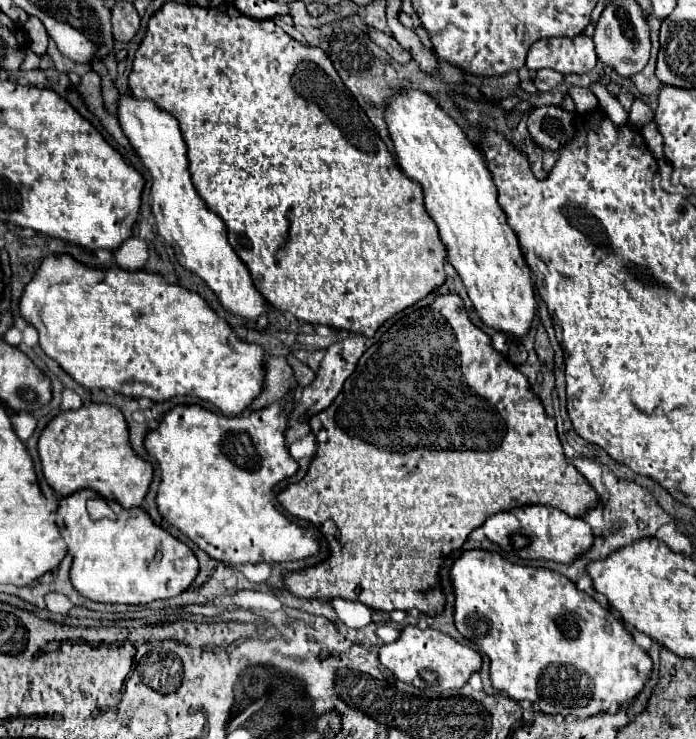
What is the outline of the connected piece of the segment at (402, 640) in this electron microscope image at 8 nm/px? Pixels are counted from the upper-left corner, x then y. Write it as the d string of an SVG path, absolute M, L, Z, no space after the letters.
M413 625L405 627L395 643L383 645L379 649L379 661L407 685L431 691L459 689L473 673L481 669L481 655L475 649L461 645L459 641L437 629L419 629Z

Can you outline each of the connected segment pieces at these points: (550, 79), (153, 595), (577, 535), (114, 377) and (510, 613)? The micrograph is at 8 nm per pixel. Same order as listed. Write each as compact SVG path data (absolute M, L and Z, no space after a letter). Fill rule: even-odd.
M543 69L543 71L539 71L537 73L537 77L535 77L535 87L539 89L539 91L549 91L549 89L553 89L557 83L561 83L561 79L563 79L563 75L561 73L557 73L557 71L553 71L553 69Z
M85 489L61 499L59 505L59 515L71 533L71 583L83 597L101 603L145 605L157 599L177 597L189 589L199 573L199 561L189 545L155 525L141 507L129 511L119 509L117 519L95 521L87 511L87 501L93 497L97 497L97 493ZM157 553L161 553L161 559L157 559Z
M525 505L505 513L495 513L485 521L483 531L487 539L497 543L503 551L515 553L521 559L573 563L579 555L589 551L589 547L593 545L591 527L583 519L569 517L561 509L553 509L545 505Z
M63 255L59 259L57 257L47 257L41 263L41 269L33 277L33 281L23 291L21 315L33 327L37 327L41 349L51 359L55 359L79 385L83 385L87 389L107 389L107 387L111 387L111 389L115 389L115 391L119 391L123 395L149 397L153 401L169 401L169 399L173 399L177 395L193 395L193 397L199 397L203 401L213 403L227 417L237 417L243 411L247 411L249 405L253 403L253 399L263 391L263 381L265 381L265 359L263 359L265 351L263 351L263 347L239 339L233 333L233 329L229 327L229 323L223 321L221 317L217 317L217 313L197 293L193 293L193 291L189 291L189 289L185 289L181 285L171 285L171 283L167 283L167 279L163 279L161 275L155 275L155 273L125 271L125 269L119 269L119 267L113 267L113 269L91 269L91 267L85 267L85 265L77 263L69 255Z
M471 549L471 551L465 551L453 563L451 579L453 579L453 587L455 587L455 625L457 625L457 631L463 637L467 637L469 641L473 641L491 659L491 683L495 689L507 693L511 699L515 699L515 701L527 699L531 703L537 703L541 707L541 711L547 715L561 715L561 717L571 715L577 719L585 719L585 717L591 717L597 713L615 711L615 709L631 705L633 699L641 693L641 689L649 681L651 669L653 669L651 657L633 641L633 635L625 629L625 625L619 619L615 619L615 615L609 609L603 609L591 595L579 591L575 587L575 583L571 579L567 579L565 575L559 575L559 573L549 571L549 569L515 565L515 563L503 559L499 553L491 553L485 549Z

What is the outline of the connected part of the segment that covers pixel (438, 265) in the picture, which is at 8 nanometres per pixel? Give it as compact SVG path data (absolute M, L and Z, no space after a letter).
M165 3L149 19L147 35L141 47L137 49L133 71L129 75L129 87L137 99L155 101L161 109L165 109L179 121L179 127L189 147L187 157L189 157L189 171L193 177L193 185L197 187L199 195L205 199L207 207L225 221L229 229L229 243L239 255L239 259L247 265L255 289L261 291L265 301L277 311L289 311L299 321L307 321L313 325L321 323L331 329L357 331L365 337L373 337L375 331L387 319L419 303L423 297L427 297L429 293L433 293L437 287L445 283L443 265L445 265L447 251L445 251L445 243L439 237L437 225L425 211L421 185L411 181L401 171L401 167L397 167L397 161L393 159L393 155L377 135L375 127L371 125L363 109L357 105L357 101L343 85L339 73L335 71L331 59L323 53L323 49L305 47L299 41L291 39L271 19L257 21L245 17L231 3L225 3L221 7Z

